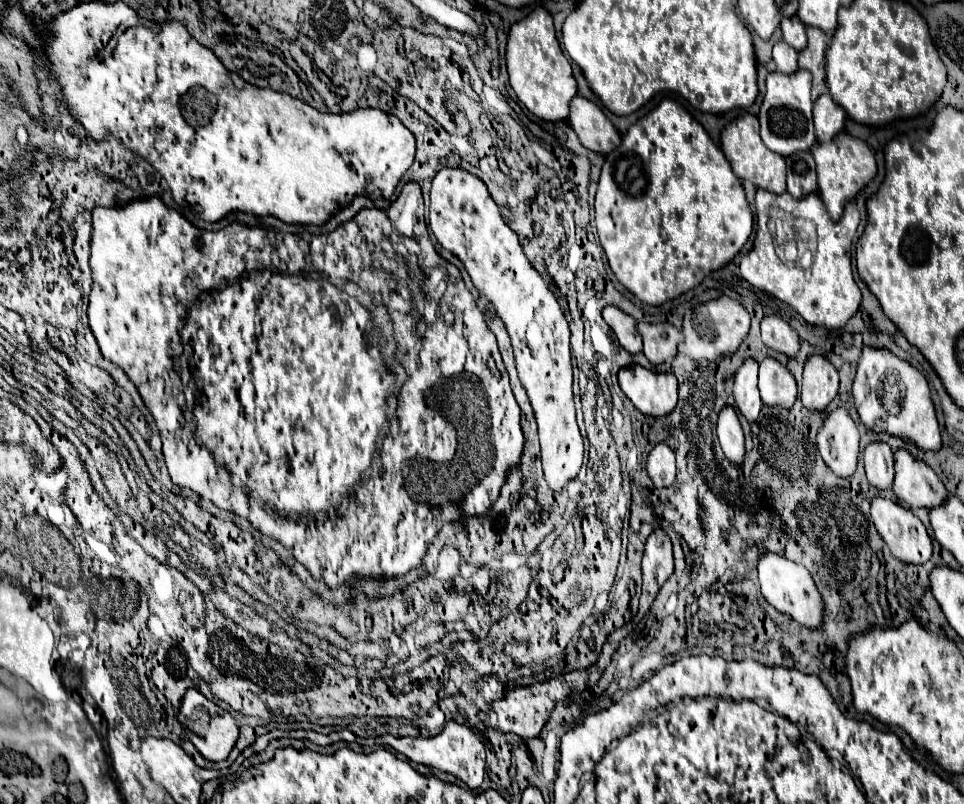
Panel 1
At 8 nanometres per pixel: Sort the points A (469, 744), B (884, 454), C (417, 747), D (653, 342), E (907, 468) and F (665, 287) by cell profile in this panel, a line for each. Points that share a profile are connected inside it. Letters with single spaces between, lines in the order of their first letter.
A C
B
D
E
F

